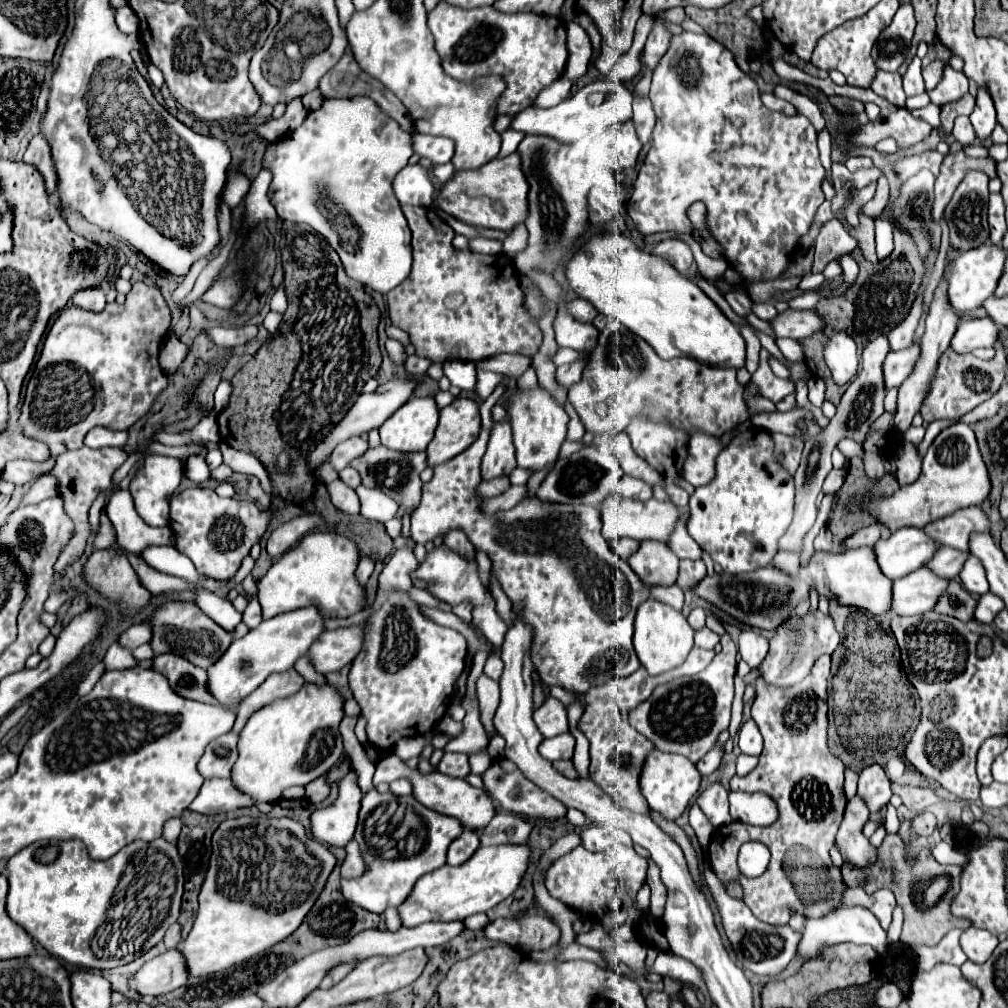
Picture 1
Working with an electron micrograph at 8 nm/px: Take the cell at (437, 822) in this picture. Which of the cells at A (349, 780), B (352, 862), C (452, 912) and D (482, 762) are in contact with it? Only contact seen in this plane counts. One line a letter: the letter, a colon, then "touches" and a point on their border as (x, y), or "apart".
A: touches (357, 815)
B: touches (361, 859)
C: touches (416, 883)
D: apart

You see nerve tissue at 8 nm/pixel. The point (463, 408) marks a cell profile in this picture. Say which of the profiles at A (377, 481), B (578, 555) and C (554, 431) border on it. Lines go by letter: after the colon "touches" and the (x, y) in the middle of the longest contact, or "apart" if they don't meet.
A: touches (426, 457)
B: touches (460, 452)
C: apart

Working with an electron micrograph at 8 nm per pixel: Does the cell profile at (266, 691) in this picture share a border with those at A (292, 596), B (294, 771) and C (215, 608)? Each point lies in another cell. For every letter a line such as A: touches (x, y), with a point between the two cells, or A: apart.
A: apart
B: touches (269, 704)
C: apart

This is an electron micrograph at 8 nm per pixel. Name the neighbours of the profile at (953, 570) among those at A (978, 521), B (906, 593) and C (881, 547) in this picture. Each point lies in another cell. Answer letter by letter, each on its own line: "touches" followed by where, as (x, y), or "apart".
A: touches (953, 547)
B: touches (937, 574)
C: touches (932, 557)

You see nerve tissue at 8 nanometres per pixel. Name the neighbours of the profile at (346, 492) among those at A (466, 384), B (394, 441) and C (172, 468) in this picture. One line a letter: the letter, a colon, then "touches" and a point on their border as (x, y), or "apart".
A: apart
B: apart
C: apart

